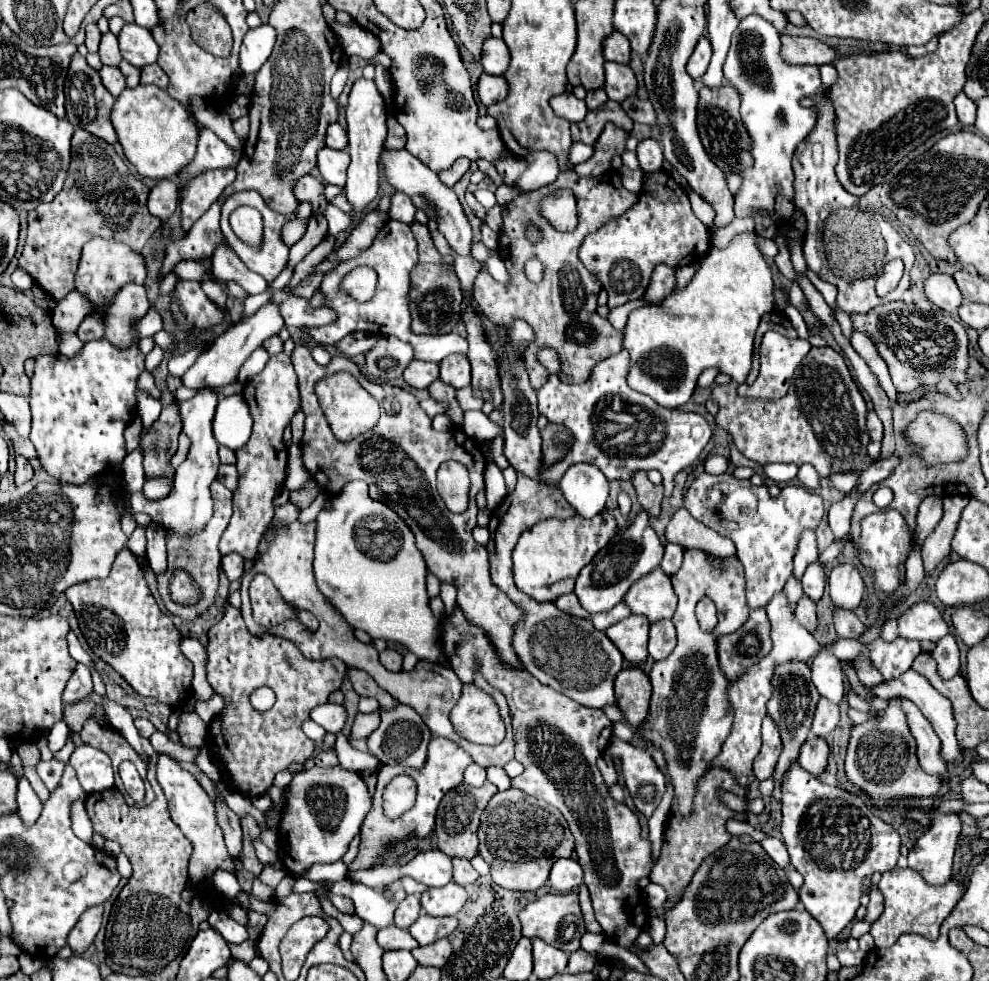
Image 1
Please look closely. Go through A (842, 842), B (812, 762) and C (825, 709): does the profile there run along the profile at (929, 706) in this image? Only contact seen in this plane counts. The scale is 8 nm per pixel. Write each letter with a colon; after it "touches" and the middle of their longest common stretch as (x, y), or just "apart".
A: apart
B: apart
C: apart

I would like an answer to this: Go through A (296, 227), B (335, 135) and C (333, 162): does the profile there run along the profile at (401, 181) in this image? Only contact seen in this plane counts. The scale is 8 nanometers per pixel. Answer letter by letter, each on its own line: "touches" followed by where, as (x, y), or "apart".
A: apart
B: apart
C: apart

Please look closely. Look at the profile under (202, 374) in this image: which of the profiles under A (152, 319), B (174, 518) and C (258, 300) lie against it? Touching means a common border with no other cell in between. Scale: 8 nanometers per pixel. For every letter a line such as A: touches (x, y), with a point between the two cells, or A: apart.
A: apart
B: touches (205, 387)
C: touches (257, 310)

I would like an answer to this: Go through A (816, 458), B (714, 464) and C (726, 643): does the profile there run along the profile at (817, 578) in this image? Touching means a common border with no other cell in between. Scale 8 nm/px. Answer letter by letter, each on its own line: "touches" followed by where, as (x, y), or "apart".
A: apart
B: apart
C: apart

